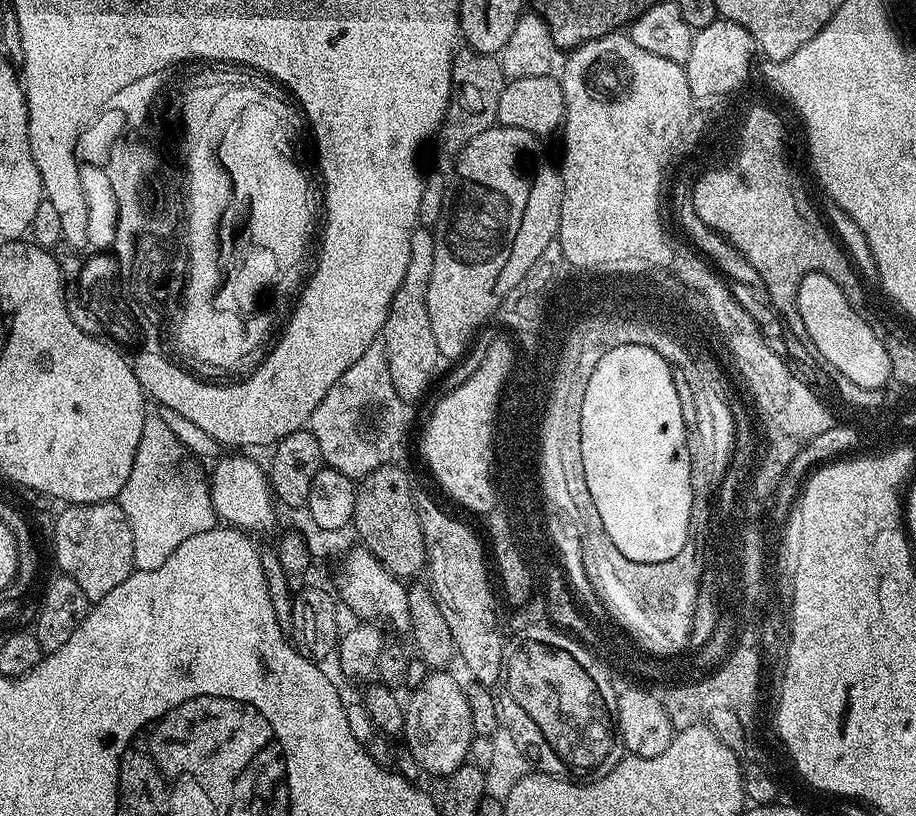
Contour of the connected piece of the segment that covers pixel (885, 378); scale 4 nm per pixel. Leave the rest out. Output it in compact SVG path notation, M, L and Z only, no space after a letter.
M806 274L796 288L796 314L805 323L808 339L816 347L815 353L824 364L834 366L834 370L850 378L854 386L883 389L884 383L892 380L890 354L879 341L870 326L848 301L846 294L826 274Z

